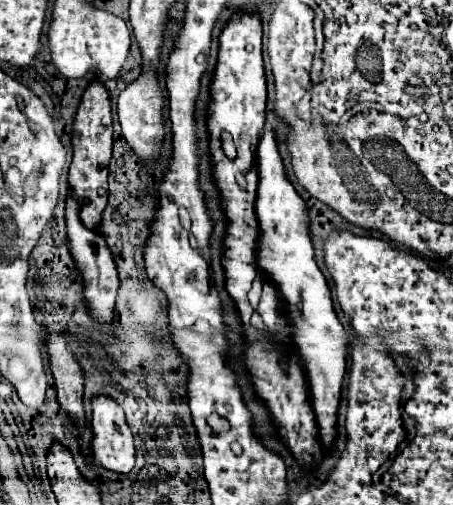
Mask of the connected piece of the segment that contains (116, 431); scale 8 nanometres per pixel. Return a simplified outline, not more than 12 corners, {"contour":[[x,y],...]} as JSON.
{"contour":[[109,396],[93,400],[93,458],[115,474],[135,466],[133,434]]}

